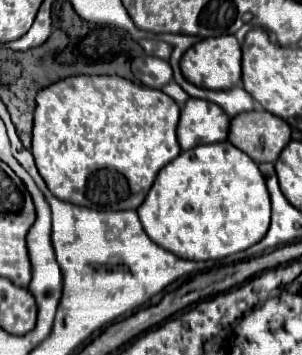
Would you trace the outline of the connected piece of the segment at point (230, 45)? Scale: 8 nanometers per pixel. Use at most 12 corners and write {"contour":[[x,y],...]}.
{"contour":[[234,36],[204,38],[182,56],[184,78],[210,90],[242,78]]}

